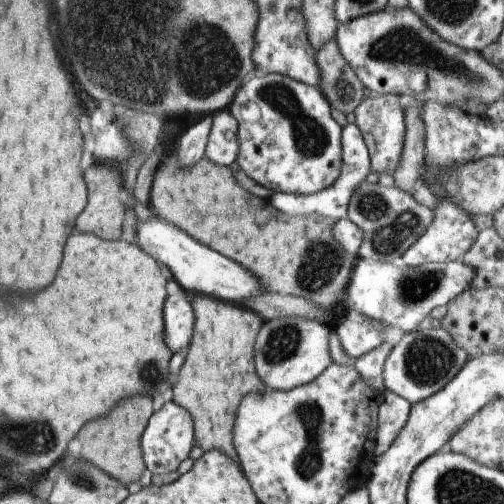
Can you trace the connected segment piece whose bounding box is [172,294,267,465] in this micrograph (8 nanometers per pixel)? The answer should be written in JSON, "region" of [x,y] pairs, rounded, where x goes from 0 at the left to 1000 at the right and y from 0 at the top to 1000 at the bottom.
{"region":[[[389,583],[379,595],[379,605],[389,623],[389,651],[383,659],[385,671],[367,698],[353,758],[343,766],[341,794],[377,815],[387,845],[387,881],[395,881],[405,897],[437,891],[474,923],[462,879],[462,845],[470,810],[492,780],[524,780],[530,774],[506,728],[508,667],[516,659],[520,639],[526,637],[492,611],[476,611],[476,607],[452,603],[450,597],[429,595],[411,583]]]}

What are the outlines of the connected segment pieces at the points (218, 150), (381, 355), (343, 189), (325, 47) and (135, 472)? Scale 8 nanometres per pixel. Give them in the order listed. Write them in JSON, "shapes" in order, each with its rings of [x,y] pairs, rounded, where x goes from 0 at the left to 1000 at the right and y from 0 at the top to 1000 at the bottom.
{"shapes":[[[[450,214],[427,224],[405,312],[431,327],[456,331],[474,304],[472,264],[472,240]]],[[[762,677],[750,690],[702,714],[704,732],[730,760],[730,766],[756,780],[766,774],[760,760],[760,726],[778,692],[778,683]]],[[[690,244],[677,258],[679,325],[677,339],[661,367],[615,385],[544,383],[532,399],[540,409],[569,427],[645,429],[663,437],[687,435],[696,389],[704,375],[726,361],[736,341],[736,317],[730,292],[722,282],[714,256],[702,244]]],[[[667,71],[631,95],[627,115],[637,147],[633,175],[653,198],[657,214],[685,228],[704,222],[724,194],[724,171],[675,103]]],[[[270,782],[234,798],[210,825],[198,825],[159,853],[159,907],[198,927],[250,964],[278,950],[292,929],[282,905],[280,865],[302,825],[302,784]]]]}

